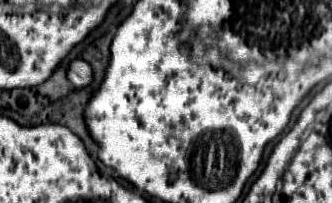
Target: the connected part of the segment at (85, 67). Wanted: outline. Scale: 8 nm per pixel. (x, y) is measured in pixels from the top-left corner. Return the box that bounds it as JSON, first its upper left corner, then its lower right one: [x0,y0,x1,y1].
[68,59,92,89]

